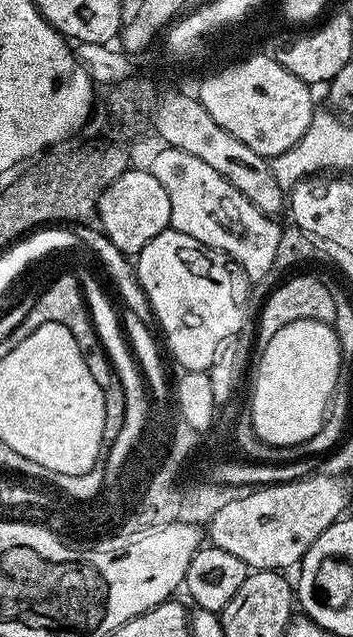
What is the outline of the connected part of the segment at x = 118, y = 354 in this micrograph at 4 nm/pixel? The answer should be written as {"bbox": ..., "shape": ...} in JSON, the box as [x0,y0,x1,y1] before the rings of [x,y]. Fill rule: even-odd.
{"bbox":[80,273,145,484],"shape":[[[82,273],[80,275],[80,279],[81,288],[85,296],[85,302],[88,304],[89,314],[92,316],[93,327],[96,329],[101,345],[105,349],[105,353],[108,355],[109,359],[112,360],[116,374],[120,378],[120,383],[123,384],[125,396],[123,429],[121,432],[119,432],[119,436],[115,438],[113,443],[110,443],[103,460],[103,464],[109,468],[109,478],[101,478],[101,480],[109,480],[109,484],[111,484],[111,482],[113,482],[113,478],[115,478],[115,474],[117,474],[117,468],[119,468],[119,464],[121,464],[123,456],[127,454],[127,450],[129,450],[129,446],[131,446],[133,438],[137,436],[137,432],[139,432],[139,426],[141,426],[141,420],[143,420],[145,402],[143,402],[141,384],[139,384],[139,376],[141,373],[133,370],[133,366],[131,366],[131,362],[129,362],[129,356],[127,356],[127,352],[125,352],[125,346],[128,342],[124,334],[124,329],[122,327],[121,318],[118,314],[118,311],[115,312],[106,294],[91,275]]]}

